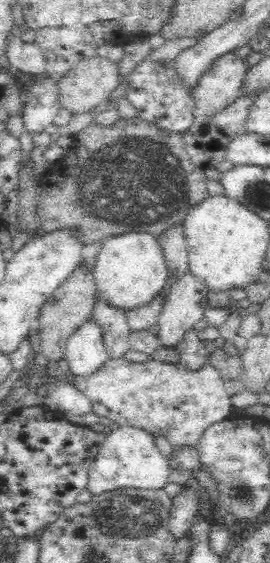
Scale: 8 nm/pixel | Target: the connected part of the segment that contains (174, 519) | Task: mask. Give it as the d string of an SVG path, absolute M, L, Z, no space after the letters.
M192 491L183 496L177 495L172 499L166 525L168 533L172 535L172 540L178 541L187 535L188 527L197 512L197 499Z

